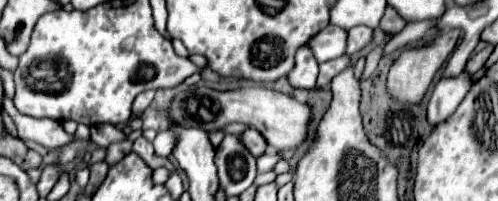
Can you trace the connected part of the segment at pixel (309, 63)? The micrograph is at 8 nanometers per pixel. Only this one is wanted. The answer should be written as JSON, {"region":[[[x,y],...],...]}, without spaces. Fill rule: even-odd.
{"region":[[[302,46],[296,52],[296,66],[292,74],[288,74],[288,80],[294,88],[302,90],[312,90],[316,86],[316,76],[318,76],[318,62],[308,46]]]}

